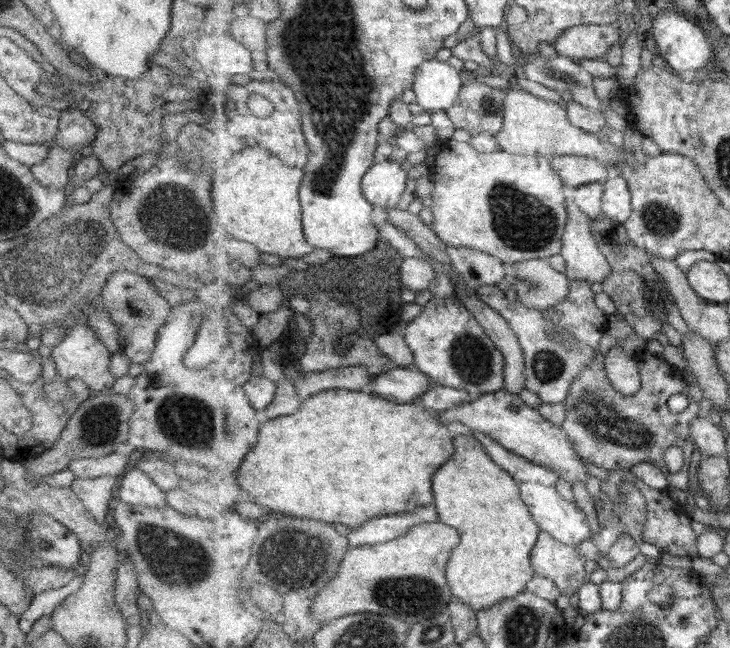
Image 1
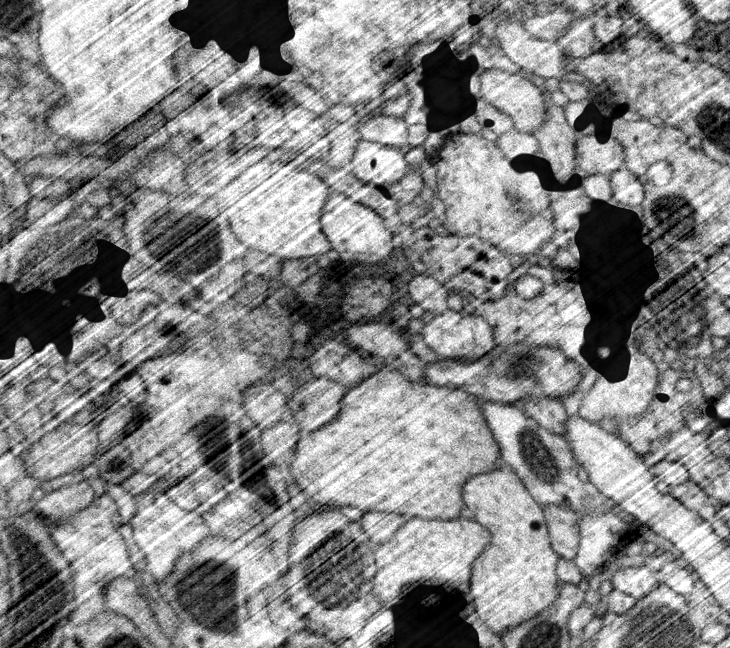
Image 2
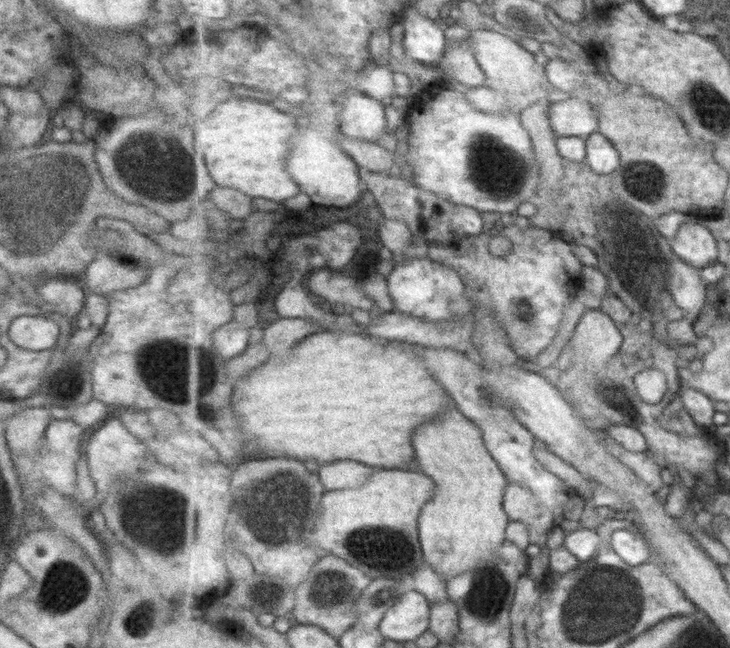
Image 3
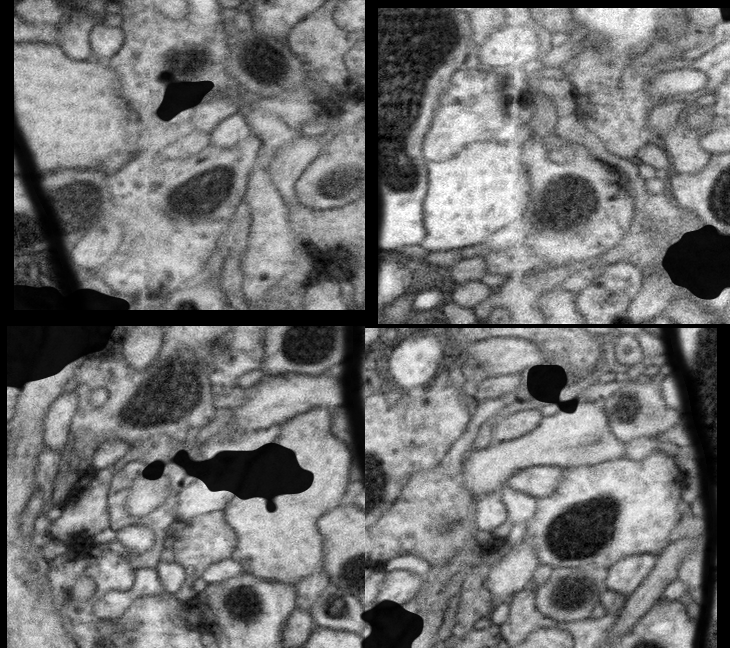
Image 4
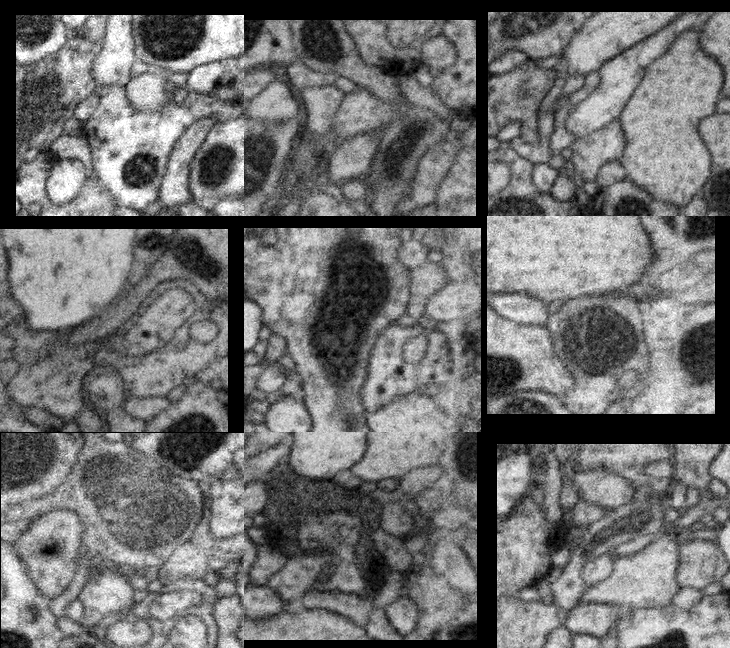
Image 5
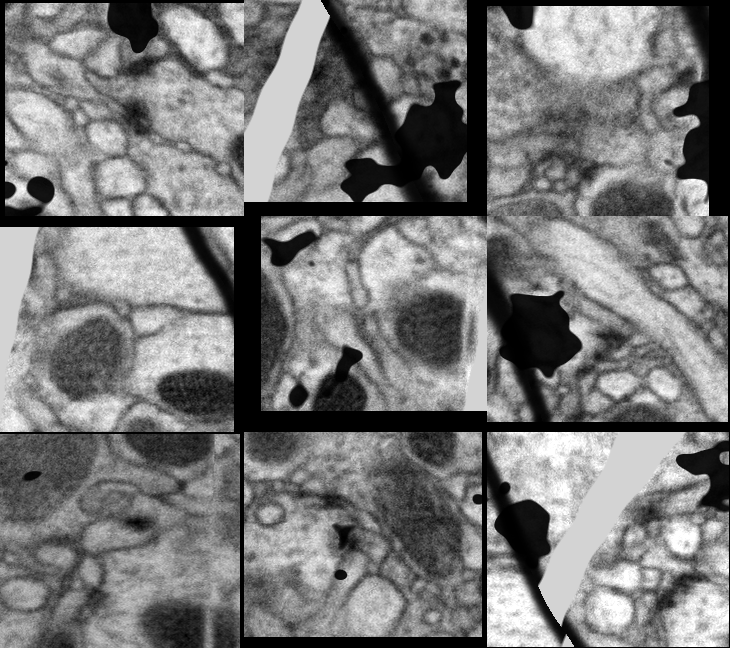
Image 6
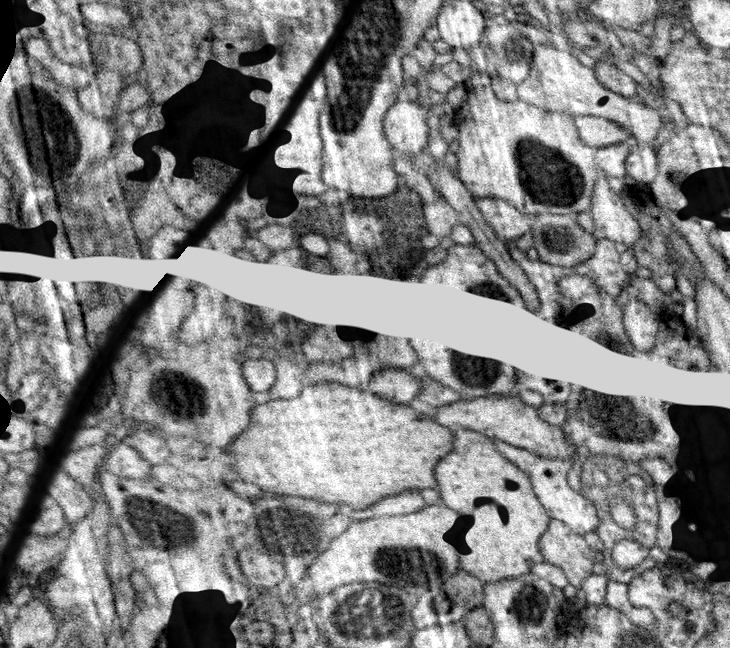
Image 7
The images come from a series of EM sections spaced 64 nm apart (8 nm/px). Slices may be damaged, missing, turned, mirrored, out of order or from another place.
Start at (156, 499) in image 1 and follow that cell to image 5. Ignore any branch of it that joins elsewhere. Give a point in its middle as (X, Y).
(276, 104)

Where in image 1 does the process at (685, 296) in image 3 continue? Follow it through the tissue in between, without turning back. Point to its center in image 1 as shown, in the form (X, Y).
(703, 316)

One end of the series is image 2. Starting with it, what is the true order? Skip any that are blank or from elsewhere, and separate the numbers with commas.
2, 6, 3, 5, 1, 7, 4

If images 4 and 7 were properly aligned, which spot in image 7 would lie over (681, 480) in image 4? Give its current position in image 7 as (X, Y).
(459, 116)

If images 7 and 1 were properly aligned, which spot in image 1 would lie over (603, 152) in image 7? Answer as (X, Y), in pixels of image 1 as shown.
(577, 192)

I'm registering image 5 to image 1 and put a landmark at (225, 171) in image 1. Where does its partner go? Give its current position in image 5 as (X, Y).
(448, 417)

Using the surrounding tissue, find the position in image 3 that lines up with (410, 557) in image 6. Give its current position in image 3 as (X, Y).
(626, 294)

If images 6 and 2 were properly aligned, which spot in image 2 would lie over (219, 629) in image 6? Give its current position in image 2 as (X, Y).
(241, 432)

